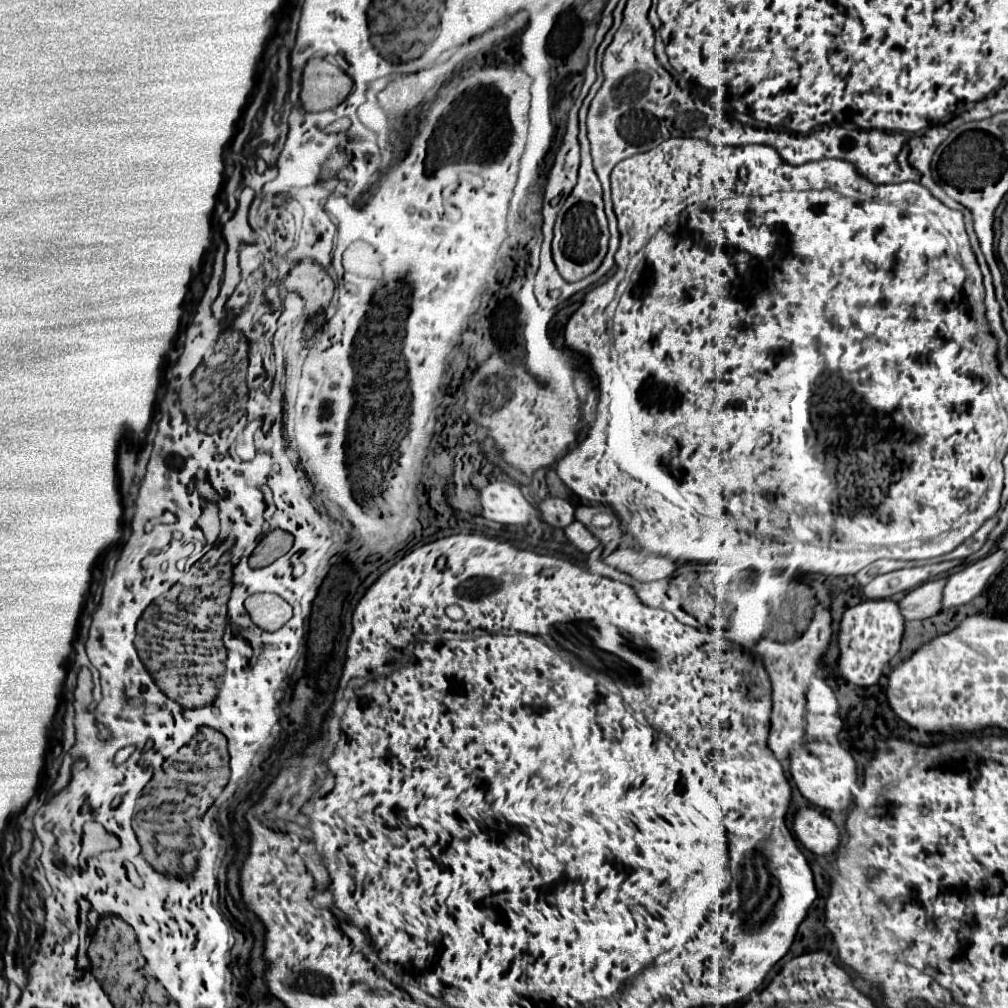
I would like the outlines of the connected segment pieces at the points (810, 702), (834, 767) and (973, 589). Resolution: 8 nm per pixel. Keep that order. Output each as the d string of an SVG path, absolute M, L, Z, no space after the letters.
M813 682L807 692L807 710L813 714L839 714L839 702L827 684Z
M813 740L807 742L801 750L793 750L791 756L791 776L797 784L799 792L817 808L823 810L847 810L853 804L851 788L859 780L855 758L841 746L833 746L829 742Z
M997 550L997 552L989 554L987 558L975 562L975 564L969 564L967 568L951 574L949 582L945 586L945 592L943 592L943 608L967 604L975 596L979 596L985 590L985 586L989 584L989 580L997 572L1001 572L1001 568L1005 566L1005 560L1007 560L1007 552Z

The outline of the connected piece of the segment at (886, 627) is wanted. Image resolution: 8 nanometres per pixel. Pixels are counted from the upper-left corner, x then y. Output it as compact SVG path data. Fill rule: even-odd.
M865 600L847 608L839 628L839 672L855 686L873 686L879 682L889 660L899 652L905 632L905 618L895 600Z

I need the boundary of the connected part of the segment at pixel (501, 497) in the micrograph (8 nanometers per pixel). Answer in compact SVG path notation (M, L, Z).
M493 482L481 490L483 514L501 524L529 524L535 508L523 496L521 488L513 482Z

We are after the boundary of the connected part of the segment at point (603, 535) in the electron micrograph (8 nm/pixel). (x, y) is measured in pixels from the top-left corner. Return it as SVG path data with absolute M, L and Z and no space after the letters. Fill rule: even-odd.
M615 518L613 524L607 528L591 528L591 530L603 544L603 558L607 558L613 550L621 546L621 520L619 518Z

